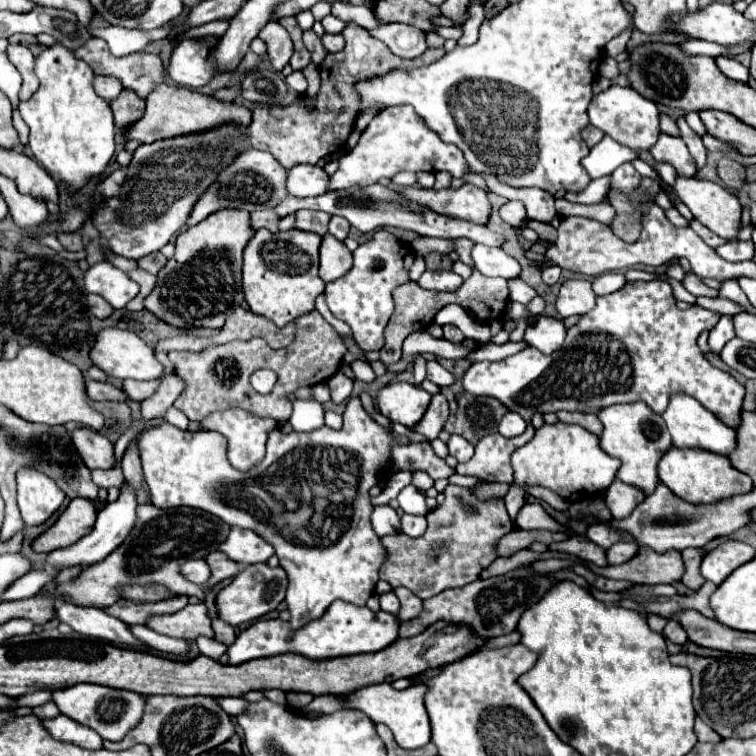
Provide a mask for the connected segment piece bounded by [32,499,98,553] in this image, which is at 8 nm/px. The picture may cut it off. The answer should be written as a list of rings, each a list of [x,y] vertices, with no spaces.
[[[72,499],[66,511],[58,517],[58,521],[32,543],[34,551],[50,553],[54,549],[76,543],[80,537],[88,535],[94,529],[96,515],[98,515],[98,507],[92,501]]]

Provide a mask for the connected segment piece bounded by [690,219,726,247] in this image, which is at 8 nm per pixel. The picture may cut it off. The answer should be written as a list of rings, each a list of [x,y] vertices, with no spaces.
[[[692,221],[692,225],[690,225],[700,237],[702,237],[702,241],[706,243],[706,245],[712,245],[712,247],[718,247],[718,245],[722,245],[722,243],[726,243],[726,239],[722,239],[722,237],[718,237],[716,233],[712,233],[710,229],[706,229],[700,221]]]

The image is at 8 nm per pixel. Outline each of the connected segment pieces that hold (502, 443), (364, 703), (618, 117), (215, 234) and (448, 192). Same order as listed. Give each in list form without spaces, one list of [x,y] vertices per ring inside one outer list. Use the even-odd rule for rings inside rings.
[[[528,425],[528,429],[522,435],[511,439],[503,438],[499,433],[493,433],[483,437],[475,446],[475,452],[466,463],[459,463],[455,470],[460,475],[474,476],[488,483],[514,483],[510,455],[516,447],[526,445],[534,436],[534,427]]]
[[[376,683],[376,685],[366,685],[362,689],[346,693],[340,699],[344,701],[344,707],[354,709],[354,711],[362,711],[374,723],[388,725],[390,731],[394,733],[396,743],[402,749],[418,749],[430,741],[428,713],[424,709],[424,685],[412,685],[404,691],[396,691],[390,683]]]
[[[608,87],[606,91],[594,95],[588,107],[588,117],[594,127],[598,127],[604,135],[610,135],[620,145],[626,145],[630,149],[650,149],[656,141],[660,131],[660,111],[656,103],[640,97],[632,87]]]
[[[222,209],[200,225],[188,227],[176,239],[176,253],[158,271],[158,281],[152,293],[144,299],[144,309],[160,321],[178,327],[210,327],[222,329],[226,317],[242,299],[242,251],[252,239],[250,213],[238,209]]]
[[[470,183],[460,189],[422,189],[422,187],[404,187],[398,191],[404,199],[424,205],[440,215],[470,221],[476,225],[486,225],[490,219],[492,205],[486,193]]]

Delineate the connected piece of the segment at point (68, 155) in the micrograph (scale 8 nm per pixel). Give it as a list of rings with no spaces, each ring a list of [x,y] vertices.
[[[54,45],[36,57],[36,77],[40,79],[40,89],[28,99],[20,103],[20,115],[30,127],[30,149],[34,159],[60,183],[66,185],[68,193],[80,191],[92,177],[100,177],[114,155],[114,117],[108,101],[98,97],[92,89],[92,69],[72,57],[72,53],[64,45]]]

